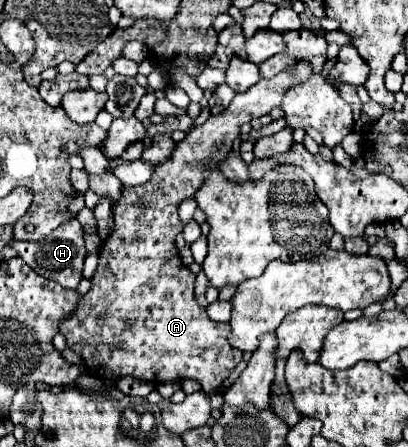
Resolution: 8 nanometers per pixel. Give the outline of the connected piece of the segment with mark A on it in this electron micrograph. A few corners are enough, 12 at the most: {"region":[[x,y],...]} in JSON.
{"region":[[297,63],[235,95],[121,189],[91,289],[59,323],[89,375],[195,379],[227,345],[179,259],[181,199],[239,127],[279,107]]}

